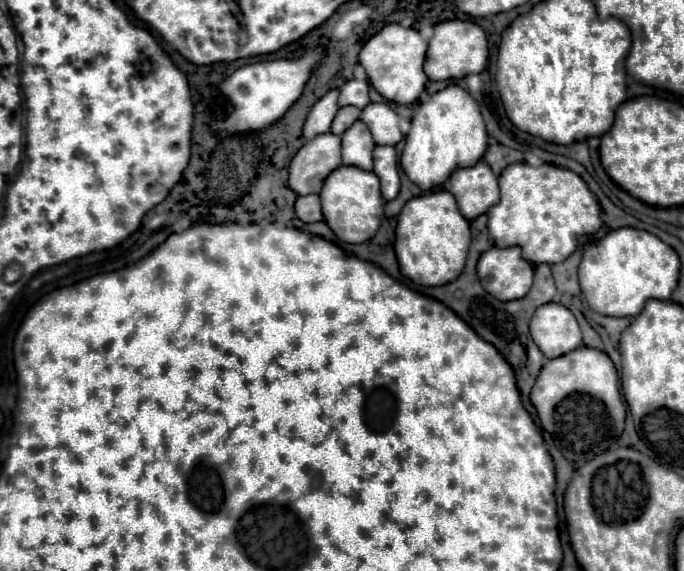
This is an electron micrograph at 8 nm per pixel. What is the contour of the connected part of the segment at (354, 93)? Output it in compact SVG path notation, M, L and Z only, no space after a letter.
M347 80L339 88L339 106L365 108L369 104L369 84L367 80Z

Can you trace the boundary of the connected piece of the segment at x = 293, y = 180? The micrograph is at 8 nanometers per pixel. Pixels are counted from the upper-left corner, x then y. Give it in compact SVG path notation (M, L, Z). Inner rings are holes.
M319 134L293 156L289 166L289 186L297 196L319 194L325 178L341 166L339 136Z

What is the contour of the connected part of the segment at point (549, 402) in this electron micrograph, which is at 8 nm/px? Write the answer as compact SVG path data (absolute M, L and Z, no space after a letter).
M583 346L567 356L549 360L541 368L529 398L559 452L577 466L609 450L625 426L627 408L619 392L617 370L605 352L595 348Z

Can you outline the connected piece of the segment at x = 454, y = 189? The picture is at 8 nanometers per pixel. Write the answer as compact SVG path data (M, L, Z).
M485 162L453 172L445 182L445 190L455 196L457 206L467 220L475 220L499 202L497 176Z

